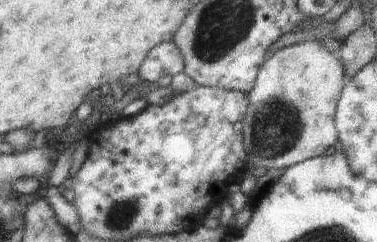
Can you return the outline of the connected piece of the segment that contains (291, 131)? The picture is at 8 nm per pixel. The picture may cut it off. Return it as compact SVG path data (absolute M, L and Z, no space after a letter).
M316 39L306 40L300 44L293 44L274 52L270 58L262 63L258 69L257 77L255 78L253 87L249 90L247 99L249 100L248 108L243 120L243 141L244 150L247 154L248 168L255 169L257 167L266 168L287 168L295 165L300 161L305 161L314 157L324 155L324 152L338 141L337 128L335 125L335 112L337 109L337 102L341 95L341 90L345 84L347 77L345 76L345 64L338 56L340 52L331 53L324 45L321 45Z

